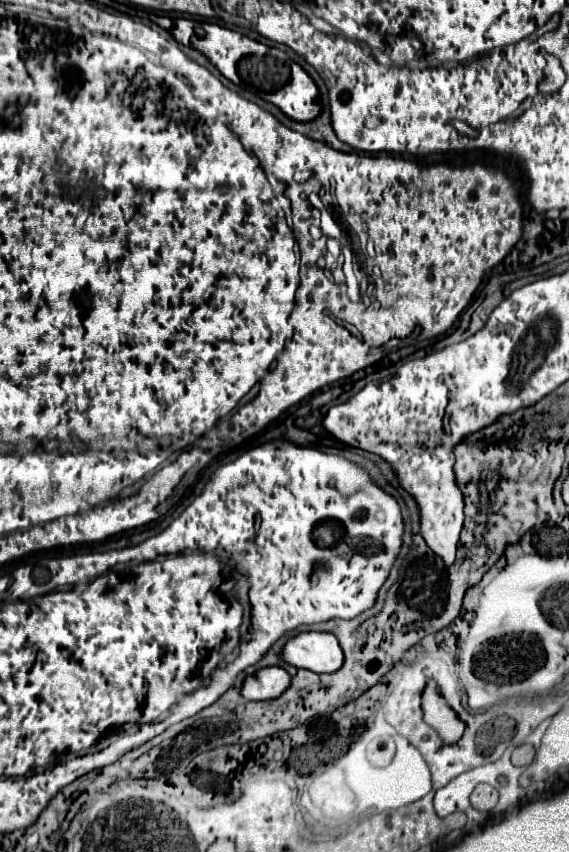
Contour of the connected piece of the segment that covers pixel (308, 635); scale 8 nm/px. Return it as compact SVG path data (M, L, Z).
M303 631L287 639L279 659L313 673L333 673L343 665L343 653L333 633Z

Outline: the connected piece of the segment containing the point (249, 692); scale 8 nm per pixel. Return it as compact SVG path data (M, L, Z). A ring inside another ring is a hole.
M263 667L255 675L247 675L241 687L241 697L247 701L273 699L289 687L289 675L283 667Z

